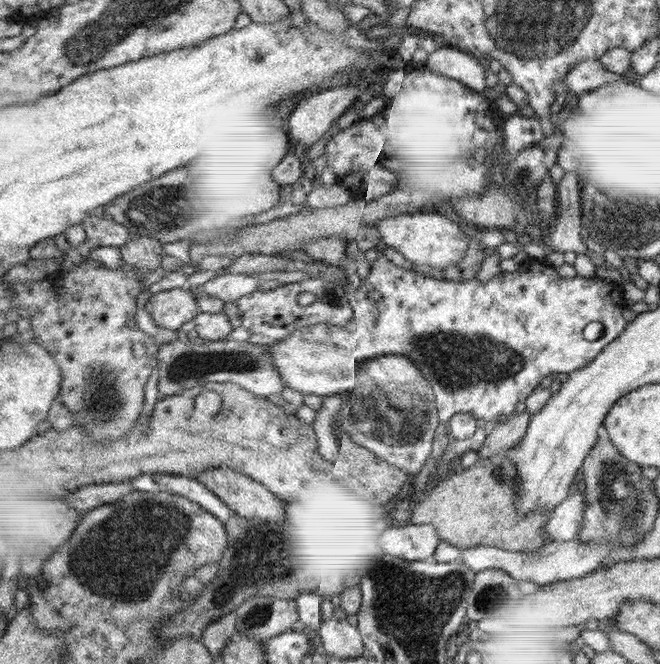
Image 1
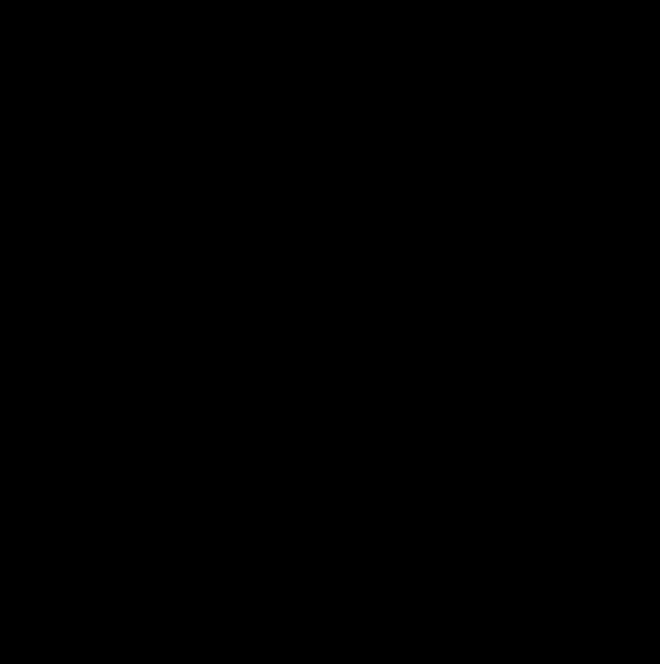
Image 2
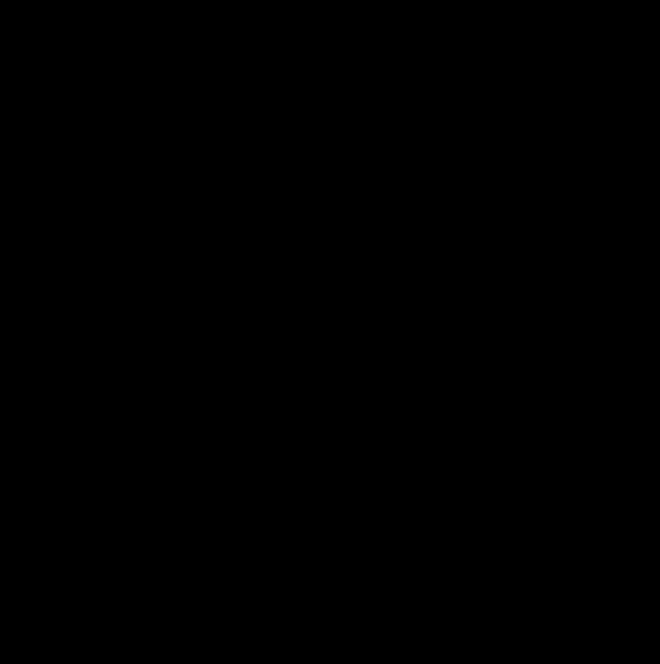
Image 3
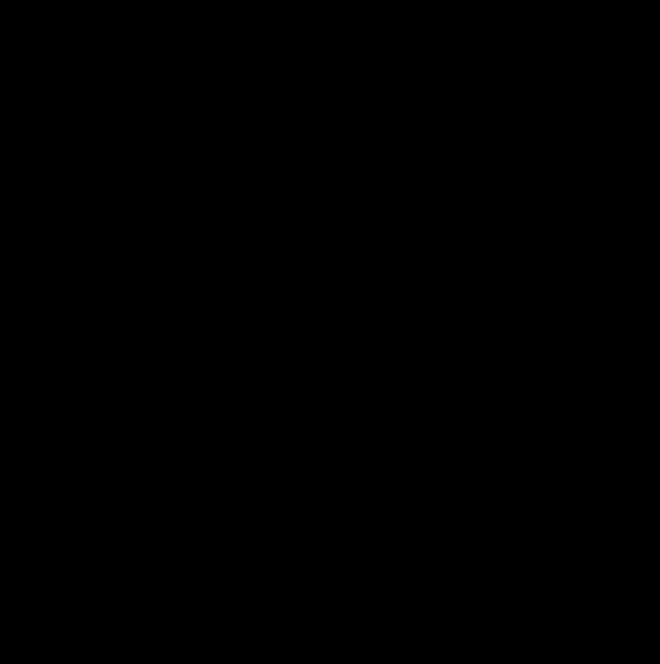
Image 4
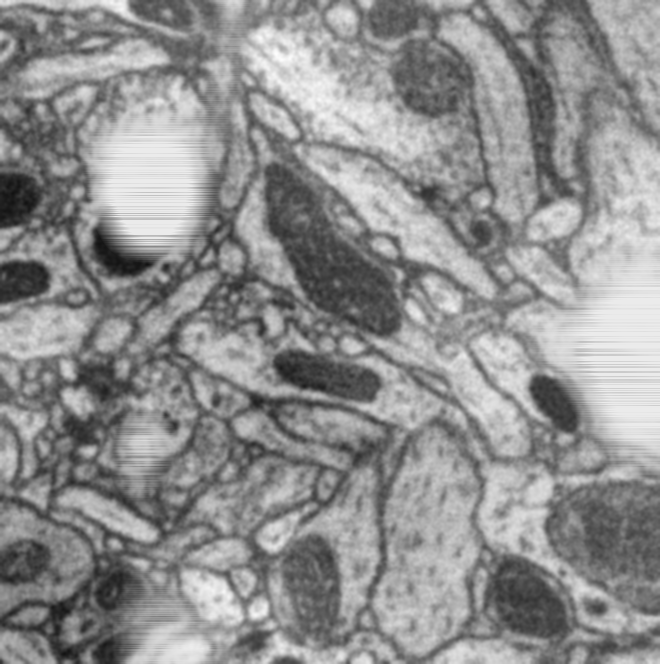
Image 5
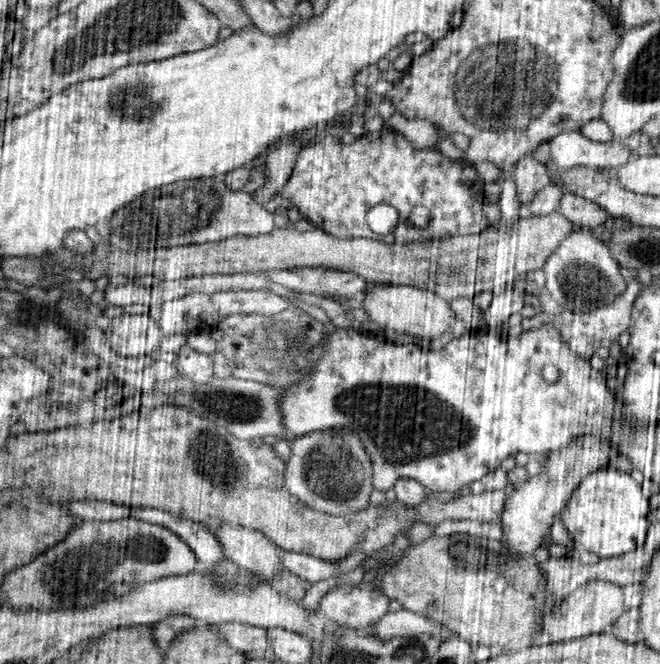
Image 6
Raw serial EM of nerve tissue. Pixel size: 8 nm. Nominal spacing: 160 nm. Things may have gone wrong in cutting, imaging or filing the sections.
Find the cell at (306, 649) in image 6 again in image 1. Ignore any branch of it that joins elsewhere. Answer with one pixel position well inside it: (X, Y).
(327, 580)

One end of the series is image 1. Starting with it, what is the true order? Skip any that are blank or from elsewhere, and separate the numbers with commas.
1, 6, 5

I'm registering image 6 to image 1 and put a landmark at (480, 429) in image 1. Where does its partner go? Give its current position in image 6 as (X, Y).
(425, 496)

